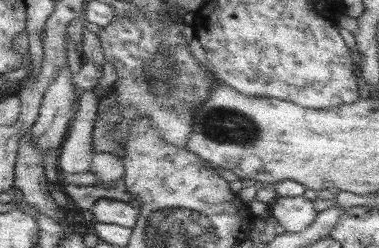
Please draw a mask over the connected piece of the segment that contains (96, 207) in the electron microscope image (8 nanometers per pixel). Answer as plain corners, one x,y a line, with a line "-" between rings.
99,198
92,205
90,212
94,214
96,222
115,224
131,229
136,222
139,208
131,202

